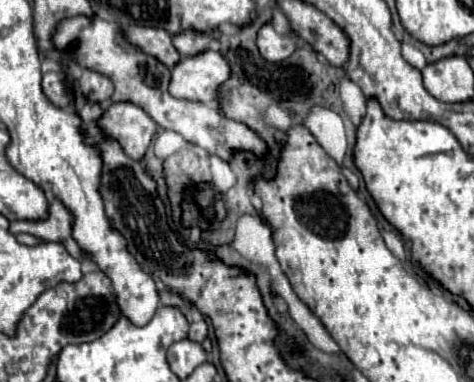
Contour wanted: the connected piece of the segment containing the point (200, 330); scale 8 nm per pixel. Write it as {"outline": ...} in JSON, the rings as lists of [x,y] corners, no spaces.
{"outline":[[[200,320],[200,322],[192,322],[192,326],[190,326],[190,334],[188,334],[188,338],[190,338],[192,342],[202,342],[202,340],[206,338],[206,334],[208,334],[208,326],[206,326],[204,320]]]}

